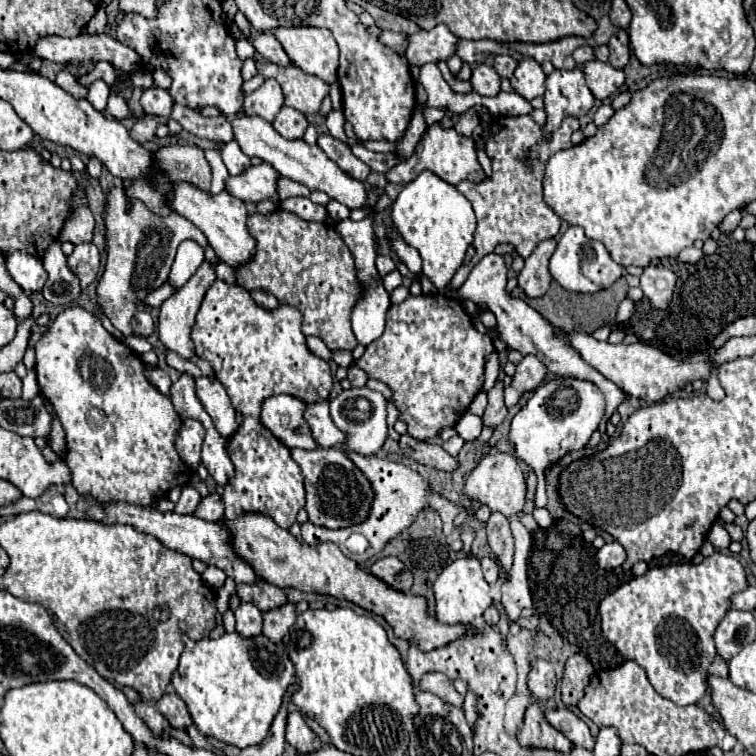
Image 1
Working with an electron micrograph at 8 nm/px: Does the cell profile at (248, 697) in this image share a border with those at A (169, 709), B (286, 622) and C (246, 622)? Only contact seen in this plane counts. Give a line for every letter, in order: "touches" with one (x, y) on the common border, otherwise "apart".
A: touches (185, 704)
B: touches (269, 639)
C: touches (246, 637)

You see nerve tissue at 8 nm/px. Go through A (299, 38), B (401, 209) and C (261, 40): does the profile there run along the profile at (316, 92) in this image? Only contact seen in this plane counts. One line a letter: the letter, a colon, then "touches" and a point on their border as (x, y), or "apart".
A: touches (312, 74)
B: apart
C: touches (276, 63)

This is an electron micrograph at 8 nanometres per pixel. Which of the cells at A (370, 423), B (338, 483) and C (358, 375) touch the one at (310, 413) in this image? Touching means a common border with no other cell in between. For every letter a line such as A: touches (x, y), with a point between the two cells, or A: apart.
A: touches (335, 424)
B: touches (329, 447)
C: apart

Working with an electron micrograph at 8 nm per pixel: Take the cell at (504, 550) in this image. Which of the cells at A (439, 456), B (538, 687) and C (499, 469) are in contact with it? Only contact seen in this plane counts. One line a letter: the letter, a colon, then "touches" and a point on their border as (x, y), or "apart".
A: apart
B: apart
C: touches (500, 512)

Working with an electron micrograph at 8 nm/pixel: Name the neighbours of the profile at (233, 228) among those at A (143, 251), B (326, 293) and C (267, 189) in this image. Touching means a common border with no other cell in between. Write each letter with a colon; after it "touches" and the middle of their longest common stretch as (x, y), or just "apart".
A: touches (193, 225)
B: touches (255, 243)
C: touches (234, 196)

